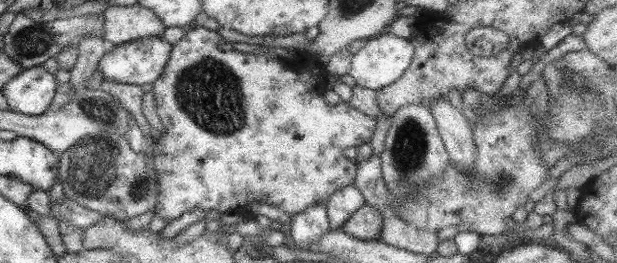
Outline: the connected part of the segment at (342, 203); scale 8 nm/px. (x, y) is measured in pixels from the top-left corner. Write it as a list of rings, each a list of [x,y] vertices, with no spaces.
[[[354,183],[336,189],[325,205],[330,229],[341,230],[345,221],[348,221],[365,203],[363,194]]]

